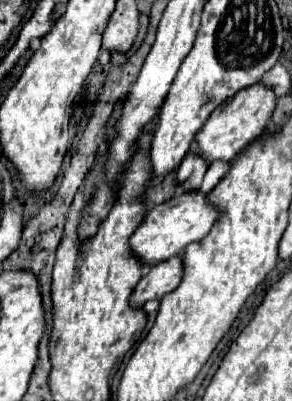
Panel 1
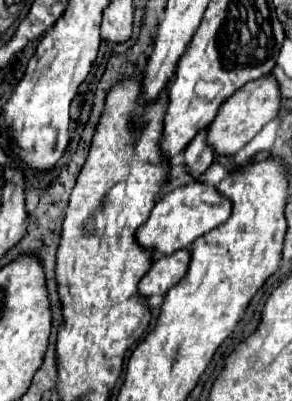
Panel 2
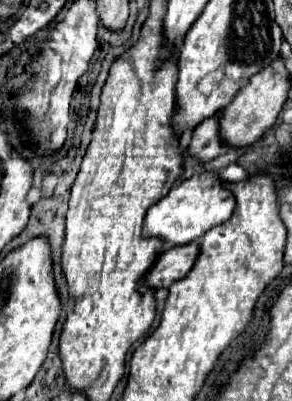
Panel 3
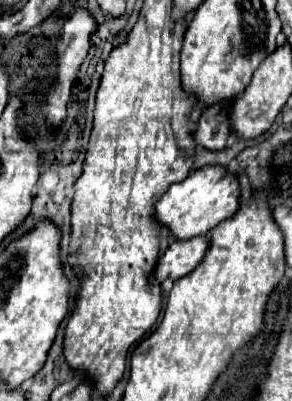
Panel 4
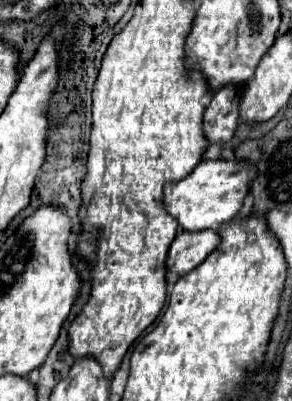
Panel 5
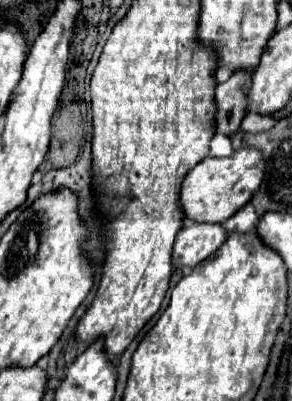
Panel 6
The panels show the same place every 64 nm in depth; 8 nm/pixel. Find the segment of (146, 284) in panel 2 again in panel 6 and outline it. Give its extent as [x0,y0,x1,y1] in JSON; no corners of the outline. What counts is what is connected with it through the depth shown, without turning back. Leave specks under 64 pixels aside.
[174,224,228,266]

